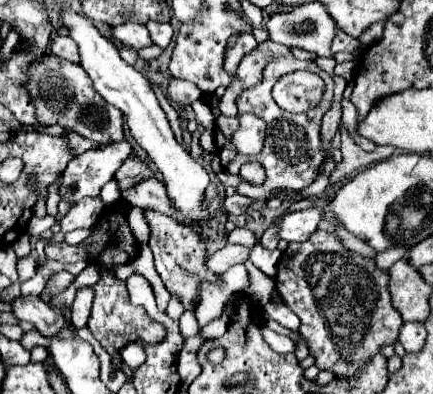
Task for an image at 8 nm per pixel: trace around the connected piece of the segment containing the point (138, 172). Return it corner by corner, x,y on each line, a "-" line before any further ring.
141,157
127,159
119,167
119,171
115,173
115,179
119,181
119,189
127,189
127,187
135,185
137,181
143,181
143,179
149,179
149,177
153,177
153,169

